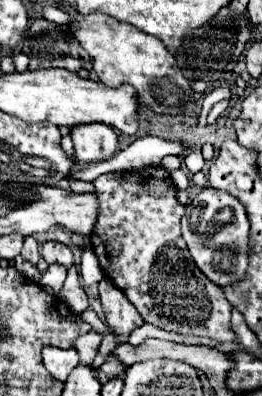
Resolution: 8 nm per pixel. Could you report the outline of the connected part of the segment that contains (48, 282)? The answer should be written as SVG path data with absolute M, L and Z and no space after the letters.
M57 264L49 266L49 270L43 274L41 278L41 288L51 294L51 296L59 296L61 294L61 288L63 288L63 282L67 278L67 270L65 268L59 268Z

